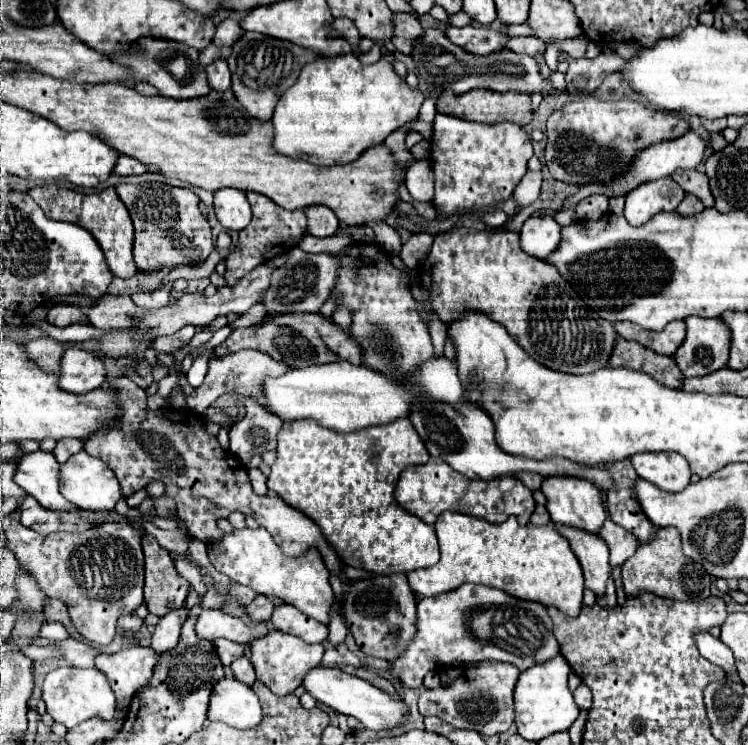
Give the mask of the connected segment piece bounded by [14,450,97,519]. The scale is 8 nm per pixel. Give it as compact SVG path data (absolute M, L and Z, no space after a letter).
M42 450L24 454L16 466L14 482L48 510L74 512L86 519L94 519L97 515L96 512L76 509L60 494L60 462L54 458L54 454Z

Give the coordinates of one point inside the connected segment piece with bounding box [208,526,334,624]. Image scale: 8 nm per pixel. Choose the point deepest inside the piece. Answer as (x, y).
(250, 557)

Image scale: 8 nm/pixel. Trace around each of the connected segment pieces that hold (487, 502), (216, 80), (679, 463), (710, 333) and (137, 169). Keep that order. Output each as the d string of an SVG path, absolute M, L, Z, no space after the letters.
M430 458L422 466L404 468L400 472L394 496L404 510L412 512L414 516L422 518L428 524L434 524L438 514L442 514L446 510L482 518L492 524L502 524L508 516L516 516L520 524L528 524L530 516L536 508L532 490L526 488L518 478L500 476L494 480L468 480L466 476L452 470L442 458Z
M216 60L212 62L208 68L206 68L206 74L208 74L208 84L210 88L214 90L228 90L230 88L230 70L228 70L228 64L226 60Z
M642 452L634 454L632 466L636 474L666 492L680 492L690 484L690 466L676 452Z
M688 316L686 340L672 356L684 376L706 376L728 362L730 334L718 318Z
M120 156L116 160L116 166L114 166L114 174L118 176L130 176L130 174L142 174L146 172L144 164L140 164L136 158L130 158L130 156Z

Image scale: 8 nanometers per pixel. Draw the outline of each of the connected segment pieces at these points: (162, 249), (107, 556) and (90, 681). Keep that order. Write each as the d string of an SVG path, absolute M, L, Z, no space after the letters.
M162 182L118 184L116 192L134 222L134 262L140 272L162 266L200 266L214 250L210 224L198 210L198 196L190 188L174 188Z
M6 516L2 520L6 536L10 536L8 548L16 554L22 566L28 566L36 574L40 588L62 600L68 606L70 618L76 630L90 642L108 644L114 638L116 620L122 614L134 612L142 602L144 586L144 560L140 538L142 532L126 522L98 524L82 534L58 532L40 536L20 524L18 518Z
M62 666L50 670L44 676L42 684L42 700L46 702L46 712L66 728L74 728L88 718L104 718L110 720L114 716L114 692L110 688L108 678L96 668L70 668Z

